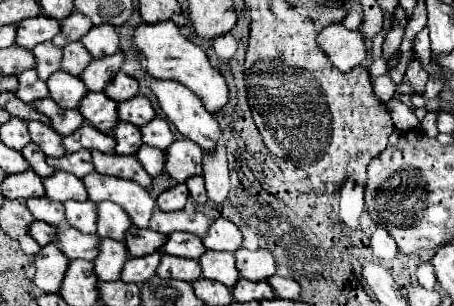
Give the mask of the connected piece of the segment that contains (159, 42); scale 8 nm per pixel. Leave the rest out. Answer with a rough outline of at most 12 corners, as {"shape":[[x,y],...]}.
{"shape":[[173,20],[141,22],[133,48],[151,78],[175,80],[215,114],[225,78]]}

